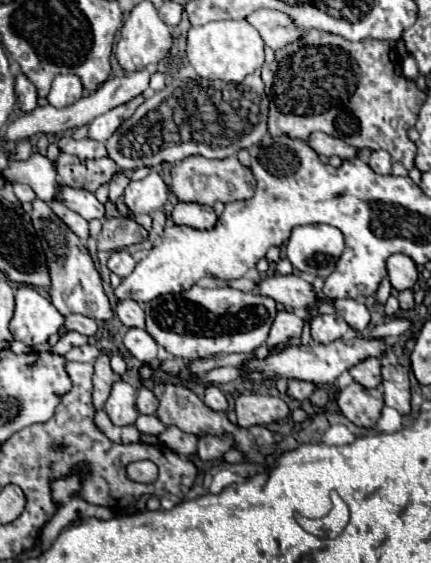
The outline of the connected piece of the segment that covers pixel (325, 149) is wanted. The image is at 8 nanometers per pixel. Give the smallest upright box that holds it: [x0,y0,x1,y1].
[306,133,358,159]

